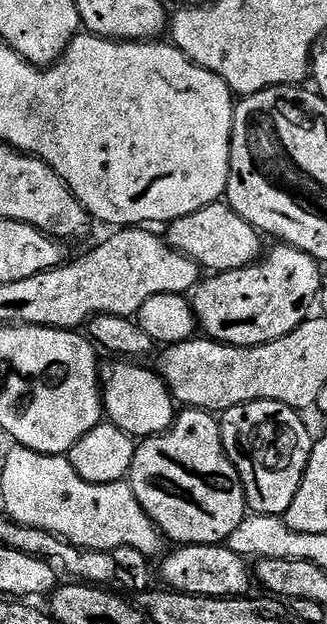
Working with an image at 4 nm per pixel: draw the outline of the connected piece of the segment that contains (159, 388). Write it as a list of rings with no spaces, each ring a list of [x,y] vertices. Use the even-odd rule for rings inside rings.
[[[108,360],[103,363],[100,372],[102,401],[107,421],[113,426],[122,428],[133,440],[153,438],[164,434],[176,421],[177,403],[172,391],[164,383],[155,369],[147,370],[136,360]]]

